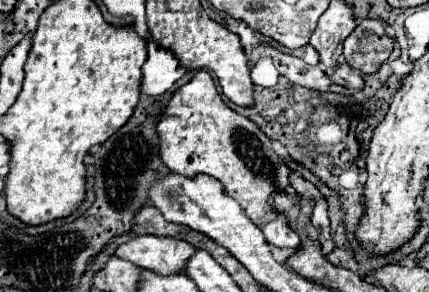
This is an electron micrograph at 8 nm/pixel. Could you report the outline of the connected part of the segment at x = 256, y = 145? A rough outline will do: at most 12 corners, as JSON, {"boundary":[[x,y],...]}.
{"boundary":[[197,70],[157,122],[161,162],[221,180],[269,244],[299,236],[267,202],[289,168]]}

